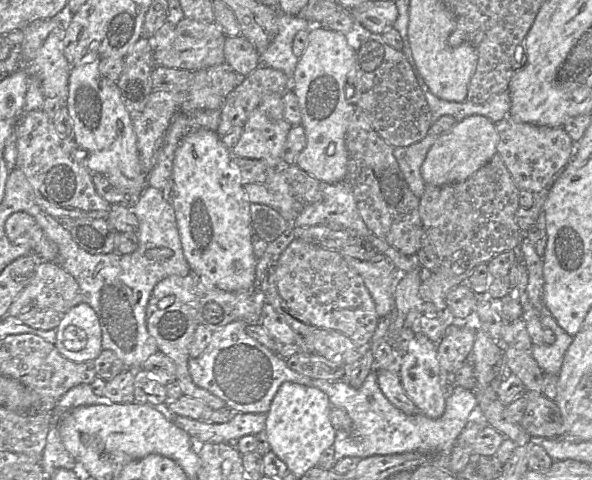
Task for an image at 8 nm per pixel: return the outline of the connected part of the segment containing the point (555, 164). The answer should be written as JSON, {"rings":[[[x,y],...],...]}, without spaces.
{"rings":[[[510,115],[495,123],[495,126],[499,136],[497,154],[502,158],[518,189],[530,191],[535,195],[548,191],[576,150],[576,144],[563,126],[547,127],[521,123]]]}

